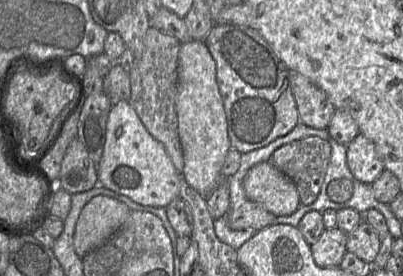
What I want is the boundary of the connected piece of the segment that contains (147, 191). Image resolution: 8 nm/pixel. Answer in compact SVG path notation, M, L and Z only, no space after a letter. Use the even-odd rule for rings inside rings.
M120 101L109 112L102 157L97 164L99 182L134 202L165 208L180 197L180 174L161 142L146 129L130 102Z

